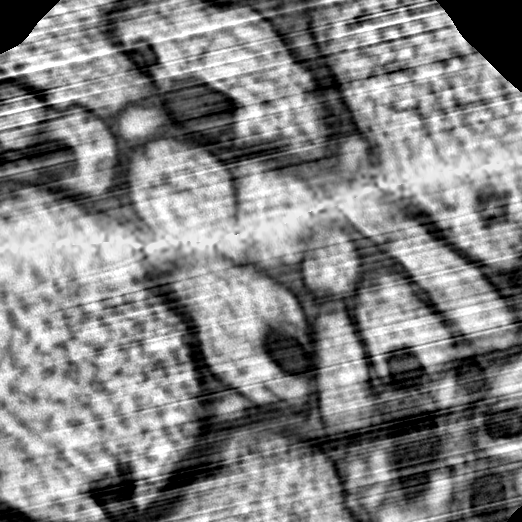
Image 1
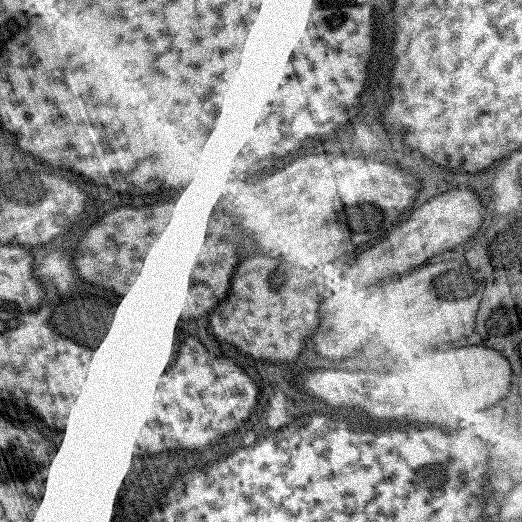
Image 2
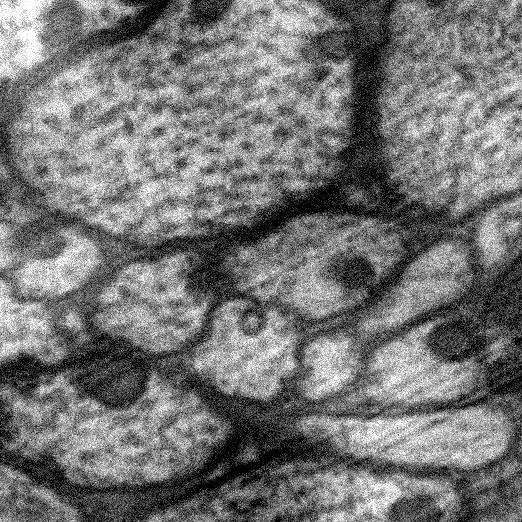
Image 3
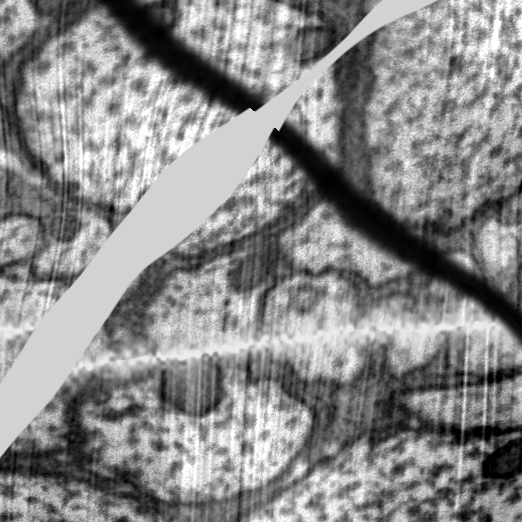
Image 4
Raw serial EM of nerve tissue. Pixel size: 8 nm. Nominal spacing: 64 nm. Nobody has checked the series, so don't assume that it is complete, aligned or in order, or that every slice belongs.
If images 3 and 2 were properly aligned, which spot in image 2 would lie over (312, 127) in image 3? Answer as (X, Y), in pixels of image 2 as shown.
(329, 72)

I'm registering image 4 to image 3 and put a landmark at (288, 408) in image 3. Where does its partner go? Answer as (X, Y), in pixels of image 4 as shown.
(366, 387)

